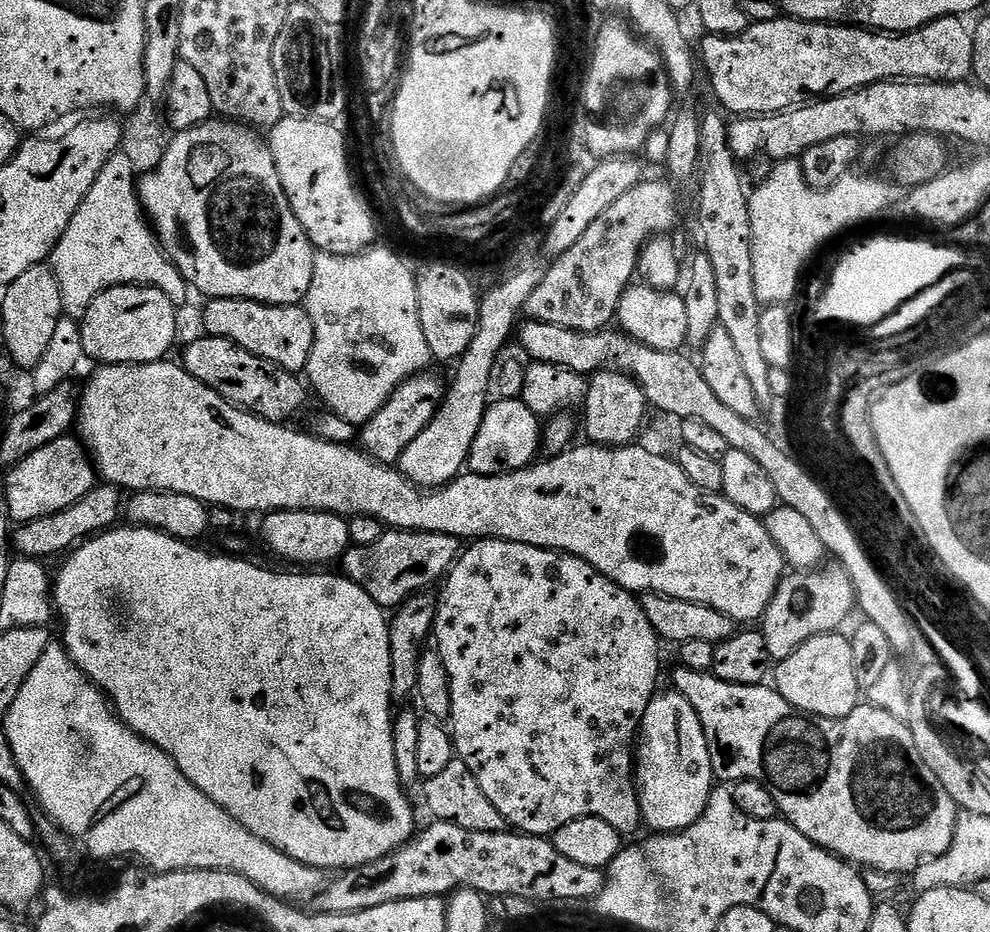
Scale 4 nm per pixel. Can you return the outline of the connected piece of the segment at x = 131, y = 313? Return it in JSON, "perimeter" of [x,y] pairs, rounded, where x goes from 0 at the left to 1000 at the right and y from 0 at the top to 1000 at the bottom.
{"perimeter":[[[124,305],[118,309],[109,309],[106,313],[101,313],[91,324],[91,328],[87,333],[87,337],[81,343],[81,353],[83,354],[83,371],[85,372],[86,383],[90,387],[101,386],[102,392],[106,391],[154,391],[157,386],[167,385],[174,373],[174,368],[178,365],[178,335],[179,327],[172,324],[172,320],[168,320],[168,315],[164,315],[164,311],[159,309],[146,309],[140,305]]]}

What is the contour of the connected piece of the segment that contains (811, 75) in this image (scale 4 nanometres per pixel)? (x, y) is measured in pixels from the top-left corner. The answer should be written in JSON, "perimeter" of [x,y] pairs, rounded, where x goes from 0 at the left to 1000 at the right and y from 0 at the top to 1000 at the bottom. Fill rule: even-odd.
{"perimeter":[[[953,17],[923,34],[890,36],[856,26],[826,26],[789,19],[782,24],[757,25],[747,39],[712,38],[707,52],[705,47],[705,60],[710,76],[711,73],[715,76],[719,99],[728,112],[726,115],[732,121],[743,120],[739,122],[747,127],[779,124],[781,120],[794,120],[797,116],[811,113],[817,105],[849,103],[868,94],[878,94],[880,90],[892,86],[946,86],[949,90],[977,87],[983,80],[984,45],[982,34],[974,24],[968,17]]]}

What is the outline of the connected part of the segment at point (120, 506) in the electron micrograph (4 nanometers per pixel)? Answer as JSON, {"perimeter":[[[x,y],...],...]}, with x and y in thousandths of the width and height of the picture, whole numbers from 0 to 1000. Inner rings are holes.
{"perimeter":[[[98,518],[87,534],[79,534],[75,543],[67,543],[67,547],[59,547],[59,552],[46,552],[46,556],[34,556],[29,562],[17,565],[14,571],[15,591],[17,588],[21,598],[41,603],[48,603],[52,597],[64,598],[82,582],[118,565],[126,549],[126,529],[113,519]]]}

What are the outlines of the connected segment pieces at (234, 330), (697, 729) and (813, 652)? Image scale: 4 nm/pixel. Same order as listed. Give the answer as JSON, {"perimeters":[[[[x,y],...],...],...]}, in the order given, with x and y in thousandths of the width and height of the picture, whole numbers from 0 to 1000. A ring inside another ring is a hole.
{"perimeters":[[[[214,320],[206,330],[206,353],[211,361],[228,363],[257,380],[269,384],[290,399],[306,400],[311,393],[313,376],[317,371],[317,345],[303,328],[262,326],[260,322],[244,320]]],[[[682,740],[674,741],[659,748],[646,776],[644,806],[640,811],[646,879],[663,895],[688,893],[701,886],[709,878],[721,844],[719,814],[709,775],[691,747]]],[[[835,678],[833,682],[818,685],[810,693],[806,693],[798,702],[798,706],[787,709],[782,717],[782,737],[784,741],[798,753],[803,763],[818,768],[834,770],[851,770],[859,766],[870,754],[871,739],[867,736],[867,726],[863,724],[863,697],[860,686],[856,681]]]]}

